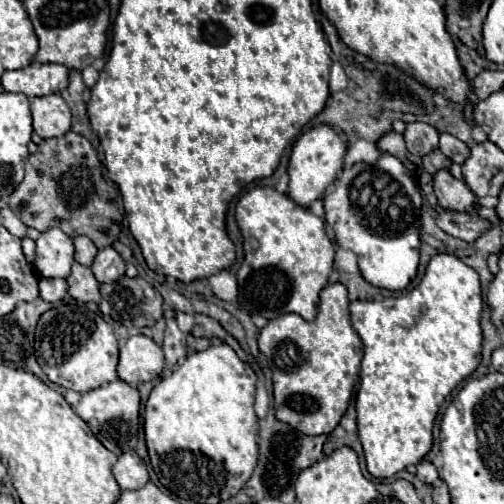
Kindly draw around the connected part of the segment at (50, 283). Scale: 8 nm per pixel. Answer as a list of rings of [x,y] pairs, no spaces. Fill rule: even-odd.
[[[40,278],[40,298],[44,302],[58,302],[68,292],[64,278]]]

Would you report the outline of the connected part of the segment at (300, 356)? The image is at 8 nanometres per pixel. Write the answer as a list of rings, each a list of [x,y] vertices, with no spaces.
[[[336,282],[320,292],[320,310],[314,322],[306,322],[298,314],[270,320],[260,330],[258,346],[272,370],[276,418],[304,434],[330,434],[348,408],[364,356],[362,340],[350,322],[346,286]]]

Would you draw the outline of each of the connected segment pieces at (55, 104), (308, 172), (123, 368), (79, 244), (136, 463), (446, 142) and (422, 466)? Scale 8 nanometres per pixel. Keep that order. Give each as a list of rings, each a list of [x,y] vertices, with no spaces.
[[[58,94],[30,98],[30,110],[34,118],[34,130],[40,138],[64,136],[70,130],[70,108]]]
[[[320,124],[316,128],[310,128],[308,132],[304,132],[298,138],[298,142],[294,144],[292,154],[290,154],[288,194],[292,194],[292,198],[296,198],[296,202],[300,202],[300,206],[310,206],[310,202],[322,198],[324,190],[340,174],[346,150],[348,150],[348,146],[342,140],[342,136],[328,124]]]
[[[130,336],[120,348],[118,378],[136,386],[144,380],[154,380],[164,368],[162,348],[148,336]]]
[[[86,236],[74,238],[74,246],[76,246],[76,262],[82,266],[90,266],[94,256],[98,254],[98,248],[94,246],[94,242]]]
[[[124,452],[114,464],[112,472],[122,490],[138,490],[148,482],[146,464],[136,452]]]
[[[440,134],[440,150],[456,164],[464,164],[464,160],[470,154],[468,144],[464,144],[462,140],[458,140],[452,134]]]
[[[420,462],[416,476],[418,476],[422,482],[432,484],[432,482],[438,478],[438,472],[436,472],[436,468],[434,468],[432,462]]]

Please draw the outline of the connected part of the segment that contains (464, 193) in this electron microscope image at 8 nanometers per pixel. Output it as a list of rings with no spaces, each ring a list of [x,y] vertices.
[[[438,170],[434,174],[434,192],[438,204],[448,212],[476,212],[476,194],[472,194],[472,190],[464,182],[456,180],[448,170]]]

